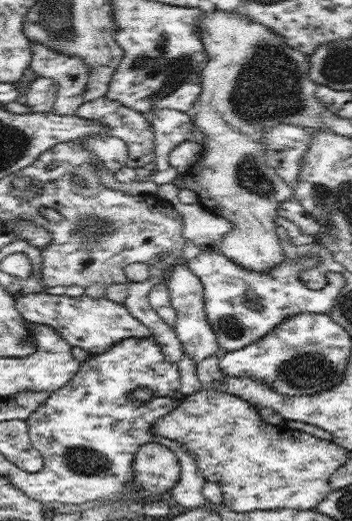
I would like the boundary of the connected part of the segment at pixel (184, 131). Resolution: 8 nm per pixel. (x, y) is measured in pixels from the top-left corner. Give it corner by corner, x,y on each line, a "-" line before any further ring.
173,109
145,112
144,116
154,130
154,153
157,170
149,180
157,185
169,184
179,176
175,168
171,168
169,158
173,149
186,140
193,140
194,126
191,114

